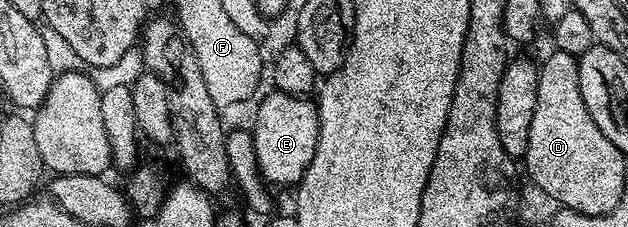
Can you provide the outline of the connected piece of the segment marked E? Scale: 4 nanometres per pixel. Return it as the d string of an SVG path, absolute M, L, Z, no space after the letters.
M277 89L270 91L269 95L257 105L256 124L251 124L250 127L254 153L260 177L265 184L273 188L288 186L291 188L299 184L310 161L314 161L320 132L320 113L317 104L311 98L288 95Z

